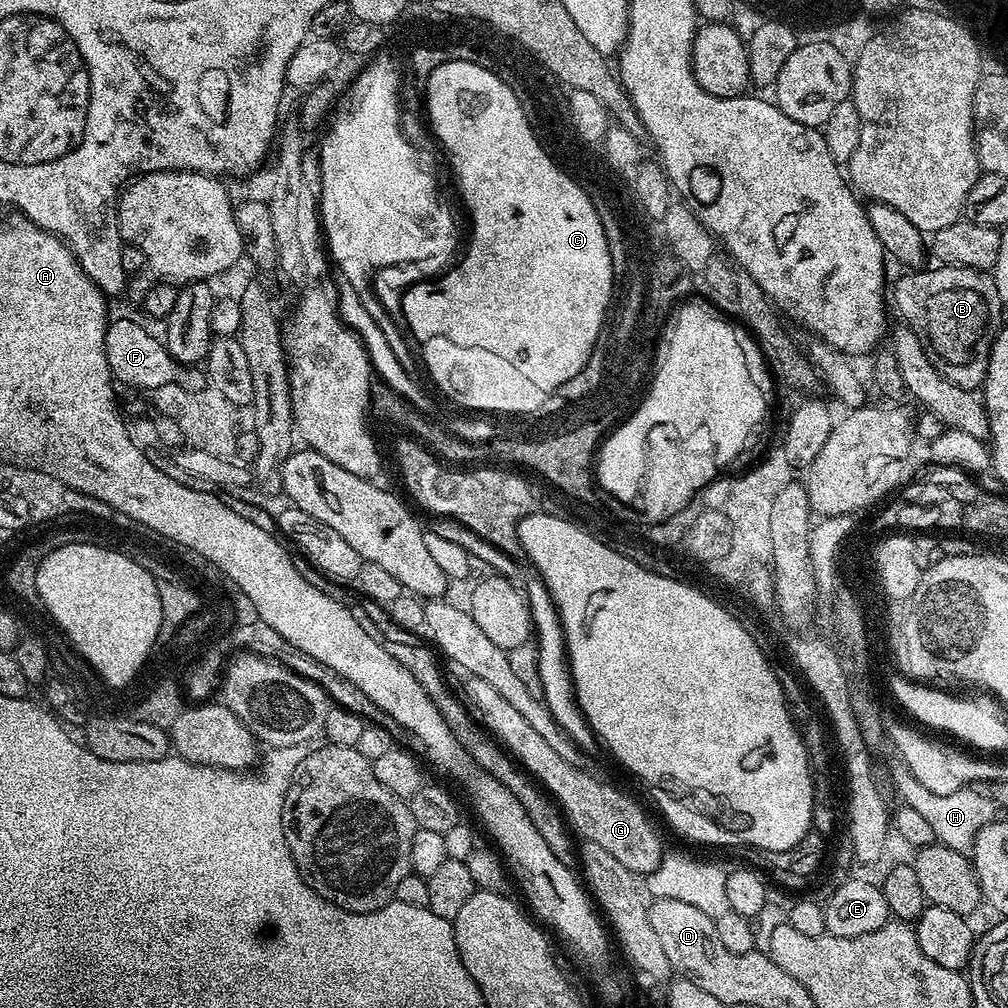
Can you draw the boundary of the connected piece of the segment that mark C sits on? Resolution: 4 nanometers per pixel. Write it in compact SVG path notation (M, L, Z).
M448 58L438 63L436 69L428 76L427 119L435 139L444 143L448 156L452 159L452 168L460 179L460 192L464 195L464 204L472 215L472 237L468 240L468 249L460 260L460 265L449 267L443 274L423 283L413 285L401 300L403 323L408 324L407 331L416 335L416 340L423 342L427 336L442 334L465 340L467 344L490 346L497 354L506 354L506 359L516 363L531 380L547 387L560 388L568 379L583 369L600 336L601 328L609 311L608 299L614 296L611 254L608 249L607 236L604 233L605 221L594 203L593 197L540 144L540 136L533 131L524 116L521 97L515 96L508 81L500 79L489 68L466 61L463 58Z

